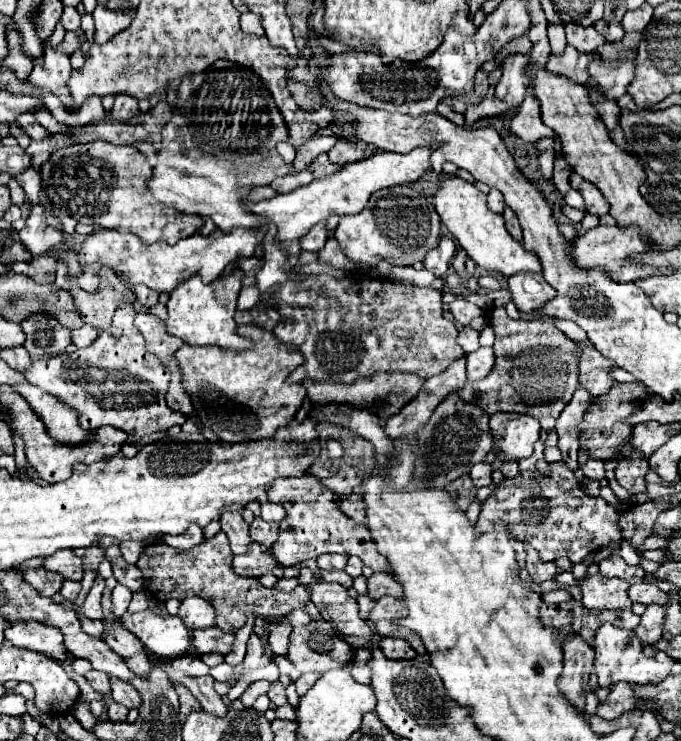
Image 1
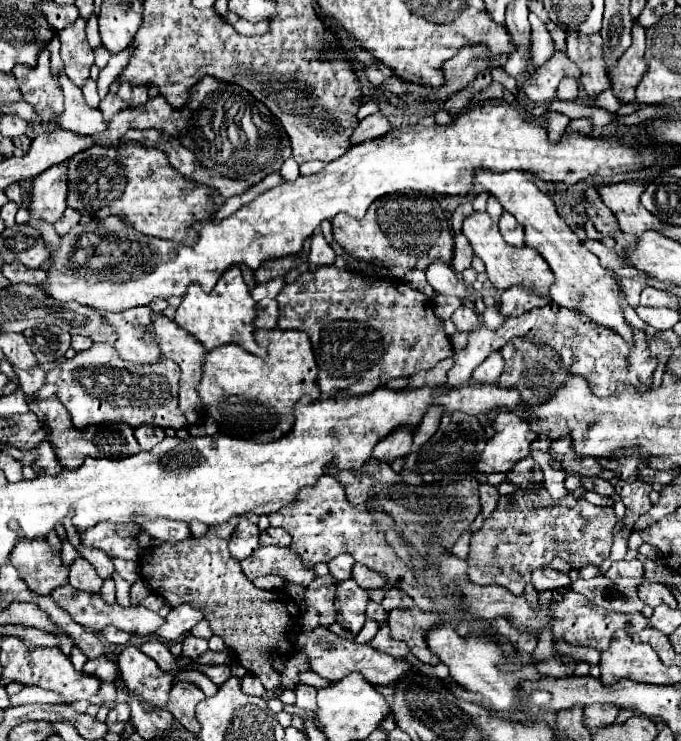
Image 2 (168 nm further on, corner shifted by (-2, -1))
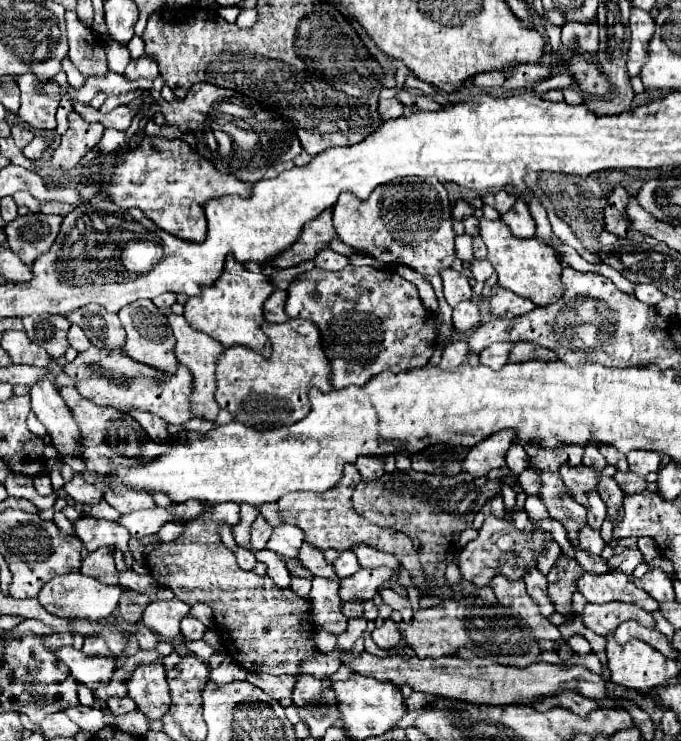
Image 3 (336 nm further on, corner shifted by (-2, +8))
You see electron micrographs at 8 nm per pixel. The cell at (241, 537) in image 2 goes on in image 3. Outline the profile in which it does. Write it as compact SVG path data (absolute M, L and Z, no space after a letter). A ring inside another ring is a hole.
M259 514L257 520L251 526L251 546L257 548L257 550L263 550L267 540L269 540L269 536L271 536L271 528L273 526Z

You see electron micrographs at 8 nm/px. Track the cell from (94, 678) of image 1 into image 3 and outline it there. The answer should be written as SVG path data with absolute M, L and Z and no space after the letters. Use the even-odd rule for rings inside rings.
M87 636L83 644L83 652L89 656L109 656L111 650L107 648L105 640L101 636Z

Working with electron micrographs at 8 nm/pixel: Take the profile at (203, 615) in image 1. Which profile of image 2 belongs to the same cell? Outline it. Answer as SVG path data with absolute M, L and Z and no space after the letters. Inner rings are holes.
M183 603L171 609L171 613L165 619L165 625L159 629L159 635L165 641L177 641L185 633L189 633L199 621L203 621L203 611L195 609L193 605Z

